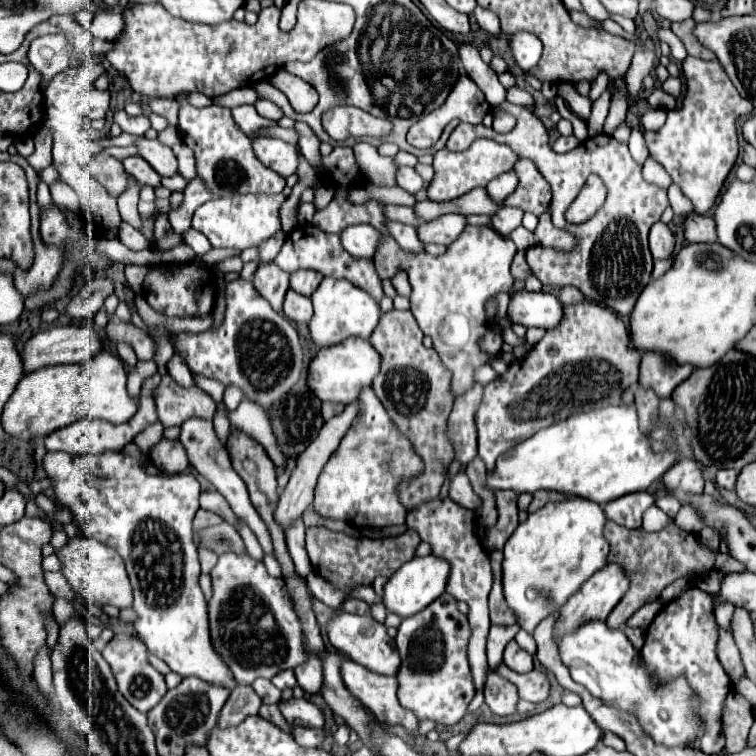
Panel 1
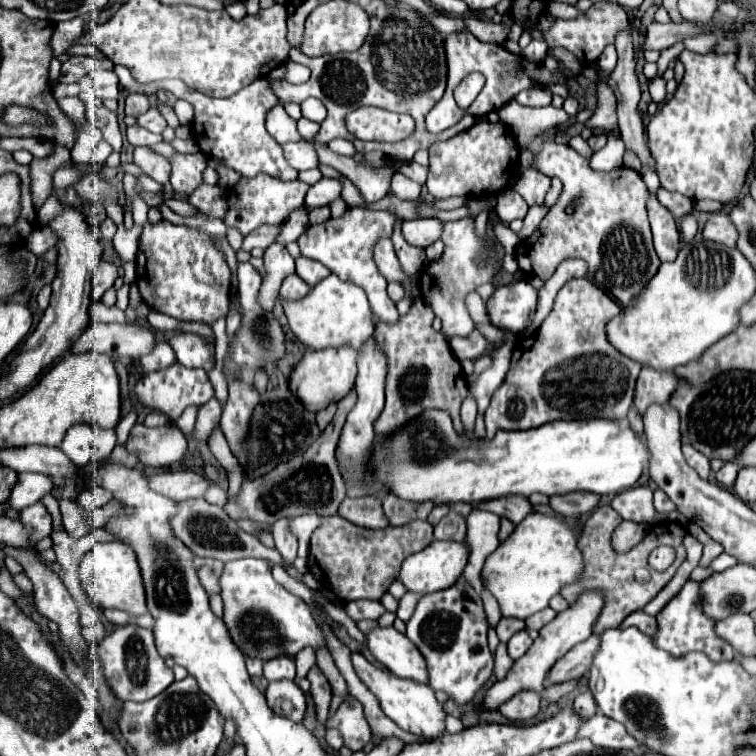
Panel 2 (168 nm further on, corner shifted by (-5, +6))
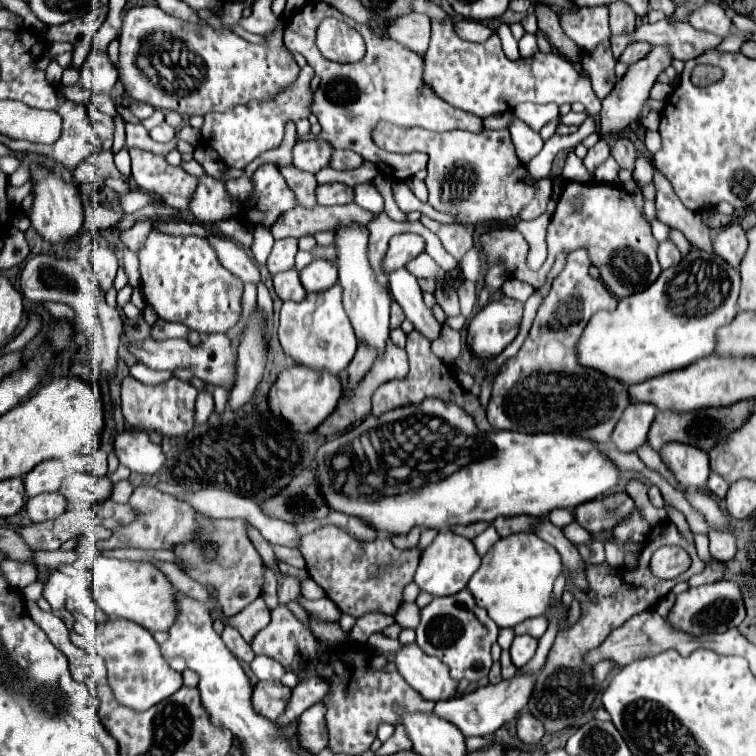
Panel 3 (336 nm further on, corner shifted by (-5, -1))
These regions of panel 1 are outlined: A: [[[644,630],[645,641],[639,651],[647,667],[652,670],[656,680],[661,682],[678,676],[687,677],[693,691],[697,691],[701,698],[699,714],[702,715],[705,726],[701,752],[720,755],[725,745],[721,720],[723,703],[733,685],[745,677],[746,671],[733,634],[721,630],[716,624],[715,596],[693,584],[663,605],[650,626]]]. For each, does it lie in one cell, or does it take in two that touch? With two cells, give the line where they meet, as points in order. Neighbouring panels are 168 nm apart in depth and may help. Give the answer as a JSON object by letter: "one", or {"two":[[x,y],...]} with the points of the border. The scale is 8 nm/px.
{"A":{"two":[[720,629],[718,631],[716,655],[732,685]]}}

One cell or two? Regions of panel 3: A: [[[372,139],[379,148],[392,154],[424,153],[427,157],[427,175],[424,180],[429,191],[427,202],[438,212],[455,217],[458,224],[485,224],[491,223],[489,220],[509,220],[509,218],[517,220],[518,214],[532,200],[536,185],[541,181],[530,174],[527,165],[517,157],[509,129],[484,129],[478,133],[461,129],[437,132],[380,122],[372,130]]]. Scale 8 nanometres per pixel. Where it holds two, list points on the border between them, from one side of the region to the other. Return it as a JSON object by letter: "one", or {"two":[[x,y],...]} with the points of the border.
{"A":"one"}

